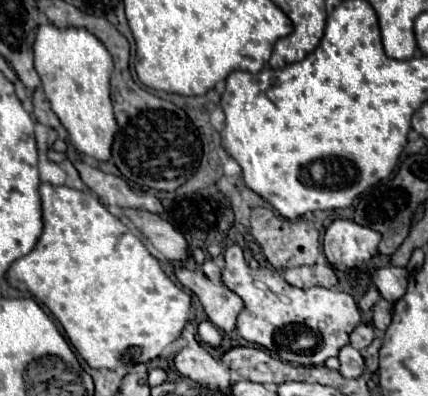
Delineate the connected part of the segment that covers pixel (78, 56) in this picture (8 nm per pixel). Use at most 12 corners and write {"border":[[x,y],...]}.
{"border":[[39,25],[33,55],[73,147],[111,157],[113,63],[83,27]]}

